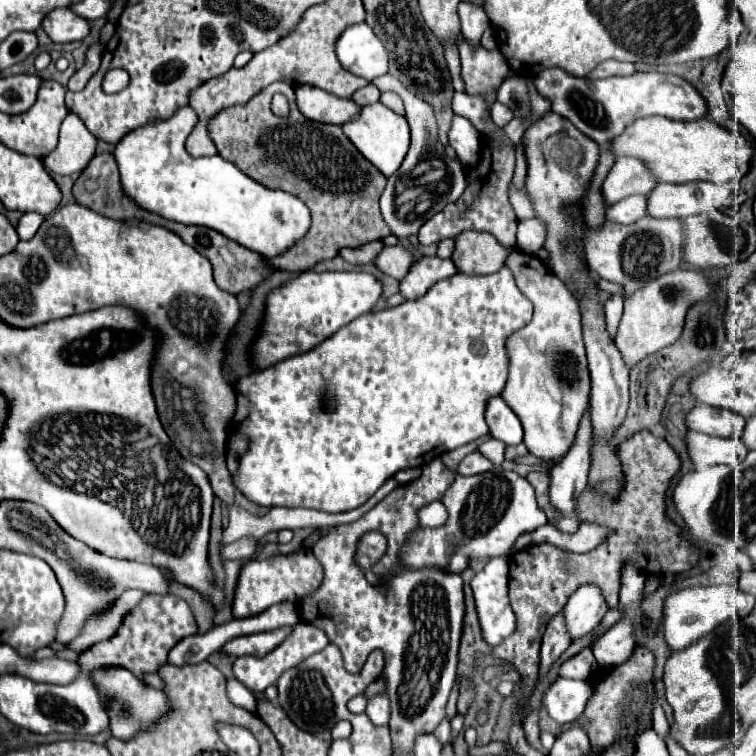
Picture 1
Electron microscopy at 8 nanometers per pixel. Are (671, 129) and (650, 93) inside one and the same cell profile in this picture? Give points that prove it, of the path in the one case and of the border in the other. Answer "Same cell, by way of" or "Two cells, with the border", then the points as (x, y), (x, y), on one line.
Two cells, with the border (609, 146), (613, 138), (620, 136), (627, 126), (630, 126), (639, 118), (657, 115), (670, 118), (671, 120), (691, 121), (707, 116)

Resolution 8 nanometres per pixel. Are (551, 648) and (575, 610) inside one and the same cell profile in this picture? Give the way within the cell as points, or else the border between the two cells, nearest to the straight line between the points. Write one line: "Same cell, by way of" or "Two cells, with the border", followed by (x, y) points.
Two cells, with the border (563, 611), (565, 615), (566, 625), (572, 640)

